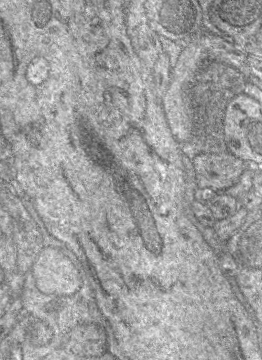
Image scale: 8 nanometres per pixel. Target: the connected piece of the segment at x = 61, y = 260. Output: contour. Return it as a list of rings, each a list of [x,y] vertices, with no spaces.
[[[51,246],[42,248],[30,273],[36,288],[46,295],[71,296],[83,283],[78,267],[60,249]]]

